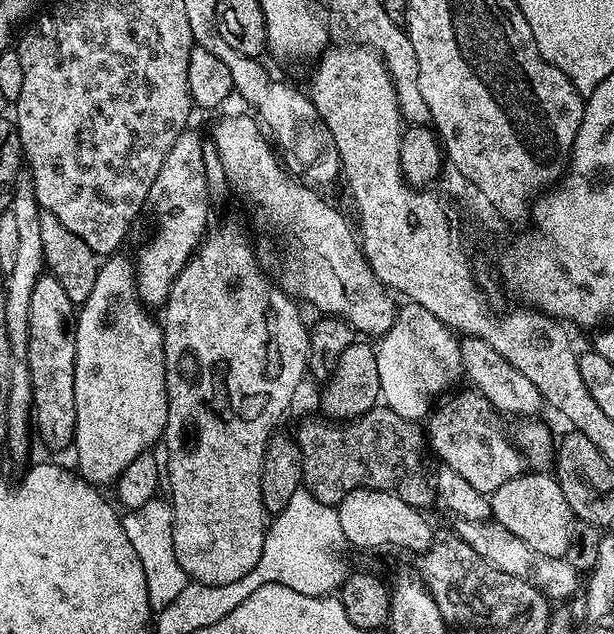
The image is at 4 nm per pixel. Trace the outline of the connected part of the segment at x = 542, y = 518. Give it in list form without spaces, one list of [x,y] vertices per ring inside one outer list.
[[[544,470],[525,471],[503,482],[490,499],[496,523],[506,526],[510,534],[518,534],[518,538],[522,538],[530,550],[538,550],[538,554],[547,556],[564,557],[574,515],[555,475]]]

